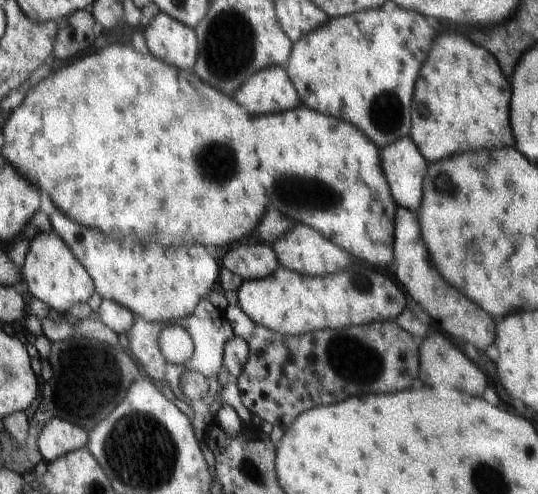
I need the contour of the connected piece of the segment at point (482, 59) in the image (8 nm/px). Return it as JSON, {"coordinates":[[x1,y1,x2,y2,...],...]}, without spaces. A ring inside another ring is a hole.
{"coordinates":[[444,32,436,38,428,60,418,74,412,100,409,137,428,163,460,152,514,146,510,128,511,83,506,82,496,57,462,34]]}

